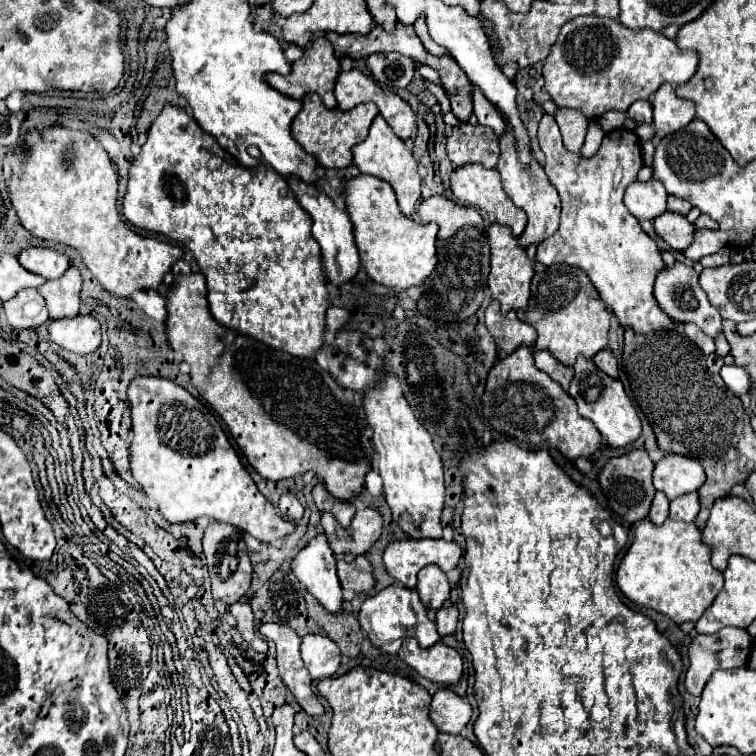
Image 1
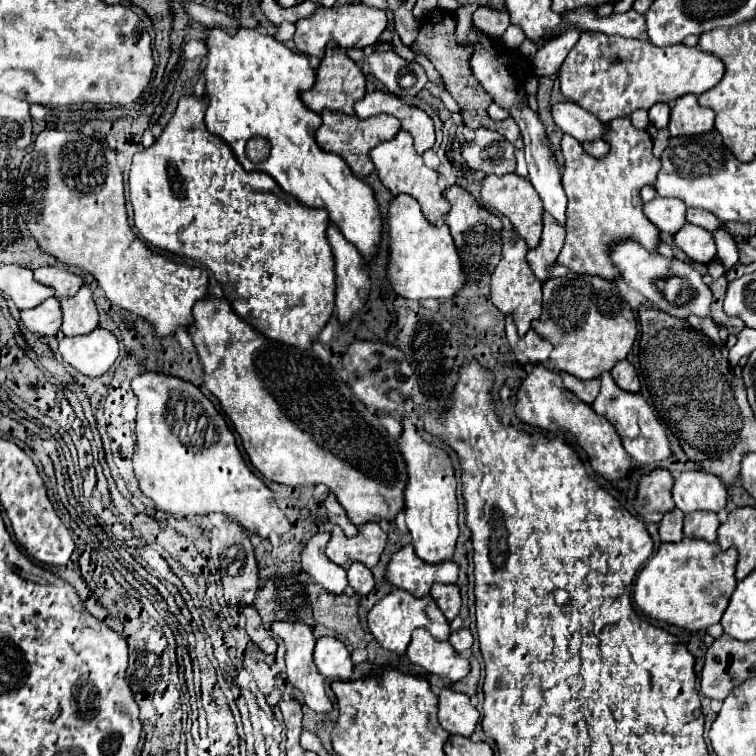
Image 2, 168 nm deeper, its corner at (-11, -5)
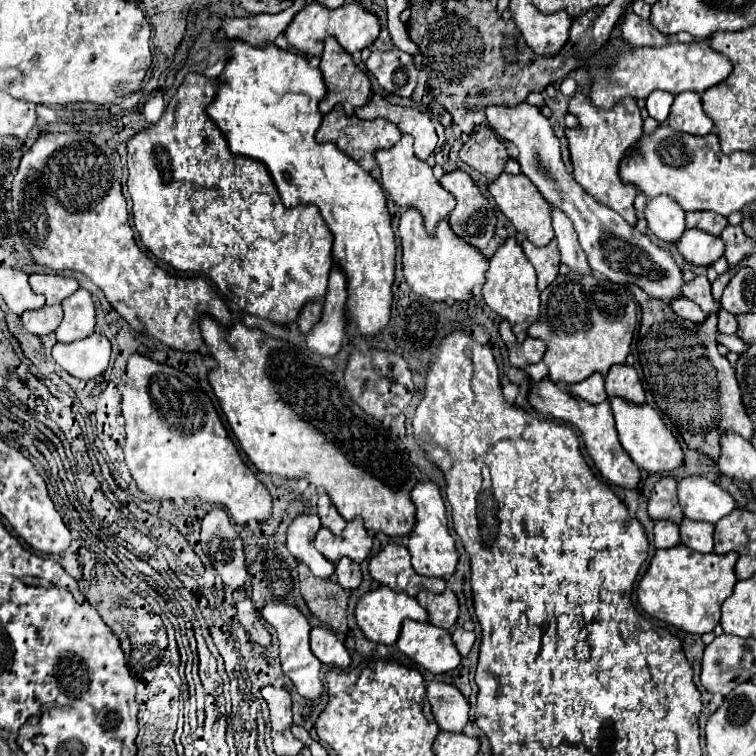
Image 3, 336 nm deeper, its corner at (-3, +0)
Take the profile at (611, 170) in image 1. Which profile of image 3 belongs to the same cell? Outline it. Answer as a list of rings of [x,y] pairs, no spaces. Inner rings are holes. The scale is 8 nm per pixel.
[[[577,93],[569,99],[568,112],[575,115],[579,121],[577,127],[565,129],[571,161],[573,161],[573,177],[575,181],[597,201],[605,203],[613,211],[617,211],[627,223],[635,225],[635,209],[633,199],[637,195],[635,187],[623,187],[623,181],[619,179],[619,163],[625,157],[625,153],[637,145],[637,141],[643,137],[643,119],[639,115],[639,107],[635,99],[625,97],[623,101],[617,101],[611,109],[595,107],[585,93]]]

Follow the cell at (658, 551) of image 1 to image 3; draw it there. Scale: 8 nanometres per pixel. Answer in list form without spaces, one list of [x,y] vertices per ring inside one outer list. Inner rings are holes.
[[[683,545],[671,547],[667,551],[657,551],[647,573],[639,583],[637,601],[645,613],[681,631],[695,635],[711,633],[721,619],[723,601],[733,593],[733,587],[737,583],[737,559],[739,555],[735,553],[703,555]]]

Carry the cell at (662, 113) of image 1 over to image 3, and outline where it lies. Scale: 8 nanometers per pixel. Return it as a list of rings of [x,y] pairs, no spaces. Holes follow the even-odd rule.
[[[687,91],[687,93],[675,97],[667,125],[673,127],[675,131],[701,135],[701,137],[709,135],[713,131],[713,121],[703,111],[701,97],[695,95],[693,91]]]

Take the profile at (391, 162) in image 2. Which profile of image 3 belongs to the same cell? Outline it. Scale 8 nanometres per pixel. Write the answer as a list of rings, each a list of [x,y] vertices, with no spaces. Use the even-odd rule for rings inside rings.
[[[403,135],[401,141],[395,147],[387,149],[387,151],[377,151],[375,159],[381,167],[381,185],[391,195],[395,205],[405,207],[405,209],[409,209],[409,207],[417,209],[423,215],[423,225],[425,225],[427,233],[435,235],[437,223],[449,217],[449,213],[455,209],[457,201],[449,191],[445,191],[439,185],[439,181],[435,179],[435,175],[431,171],[431,167],[415,157],[411,135]]]

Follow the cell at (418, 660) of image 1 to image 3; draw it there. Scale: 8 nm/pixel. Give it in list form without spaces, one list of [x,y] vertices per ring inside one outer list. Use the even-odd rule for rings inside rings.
[[[405,619],[397,639],[397,647],[409,659],[431,673],[453,671],[461,661],[461,655],[447,629],[435,627],[431,623]]]

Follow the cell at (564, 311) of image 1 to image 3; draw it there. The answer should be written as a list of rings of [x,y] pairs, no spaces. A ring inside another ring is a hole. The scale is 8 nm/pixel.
[[[559,275],[547,291],[541,293],[541,315],[539,321],[529,327],[529,337],[543,339],[547,343],[547,351],[543,361],[549,367],[549,379],[553,383],[581,383],[593,373],[607,375],[613,365],[625,363],[627,355],[631,353],[631,341],[633,341],[633,331],[637,325],[637,301],[631,295],[631,291],[623,285],[611,283],[609,279],[595,277],[595,275]]]

